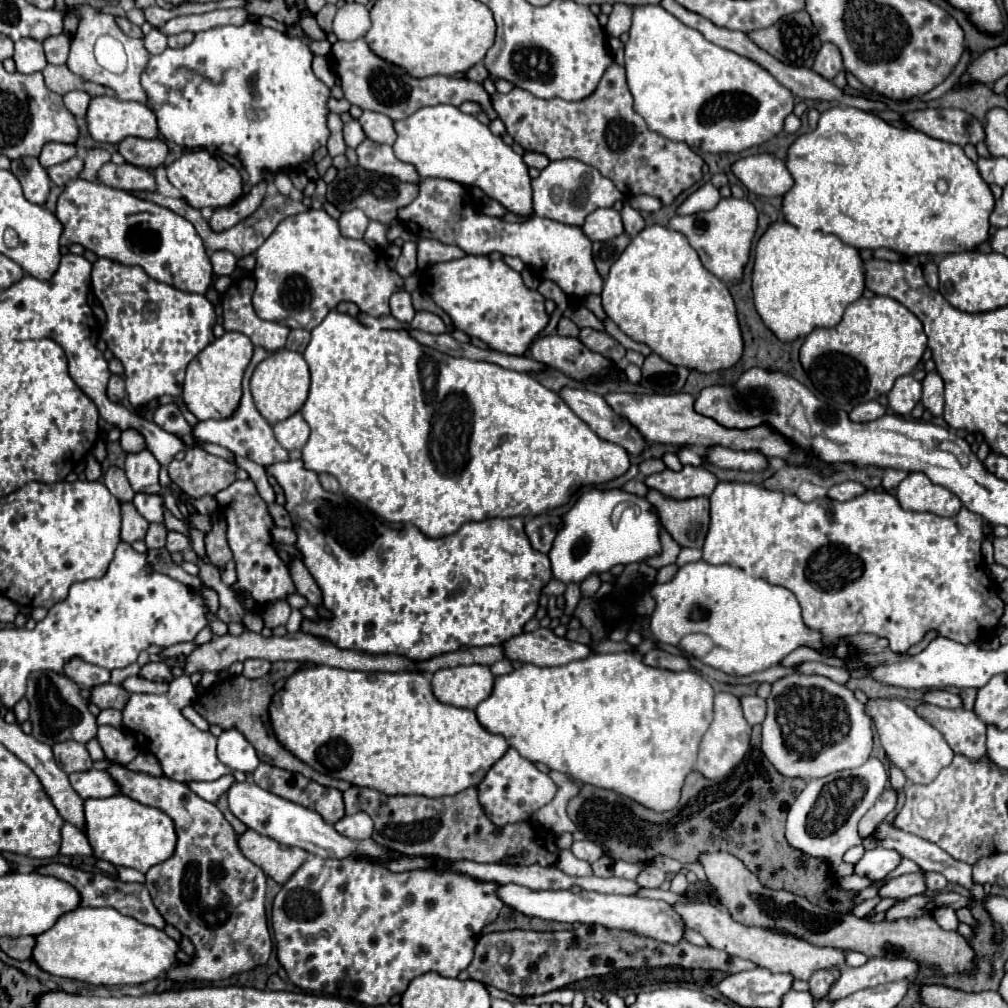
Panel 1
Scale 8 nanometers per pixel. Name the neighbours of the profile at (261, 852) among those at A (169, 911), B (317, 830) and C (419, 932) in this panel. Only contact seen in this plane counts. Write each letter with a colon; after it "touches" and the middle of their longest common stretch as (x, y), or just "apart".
A: touches (248, 858)
B: touches (278, 841)
C: touches (296, 870)

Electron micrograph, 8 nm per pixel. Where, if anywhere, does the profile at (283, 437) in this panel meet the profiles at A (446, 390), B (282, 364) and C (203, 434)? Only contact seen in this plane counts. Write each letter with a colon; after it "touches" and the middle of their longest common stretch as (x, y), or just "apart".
A: touches (308, 426)
B: touches (286, 417)
C: touches (277, 440)

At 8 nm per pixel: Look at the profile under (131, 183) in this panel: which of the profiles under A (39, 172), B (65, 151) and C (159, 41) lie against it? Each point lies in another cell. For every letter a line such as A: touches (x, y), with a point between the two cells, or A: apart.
A: apart
B: apart
C: apart

